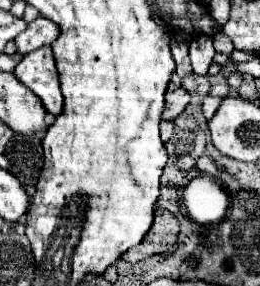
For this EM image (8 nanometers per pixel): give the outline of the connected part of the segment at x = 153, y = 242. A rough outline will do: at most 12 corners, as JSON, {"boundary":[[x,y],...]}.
{"boundary":[[161,209],[139,245],[123,255],[137,263],[175,245],[179,221]]}

